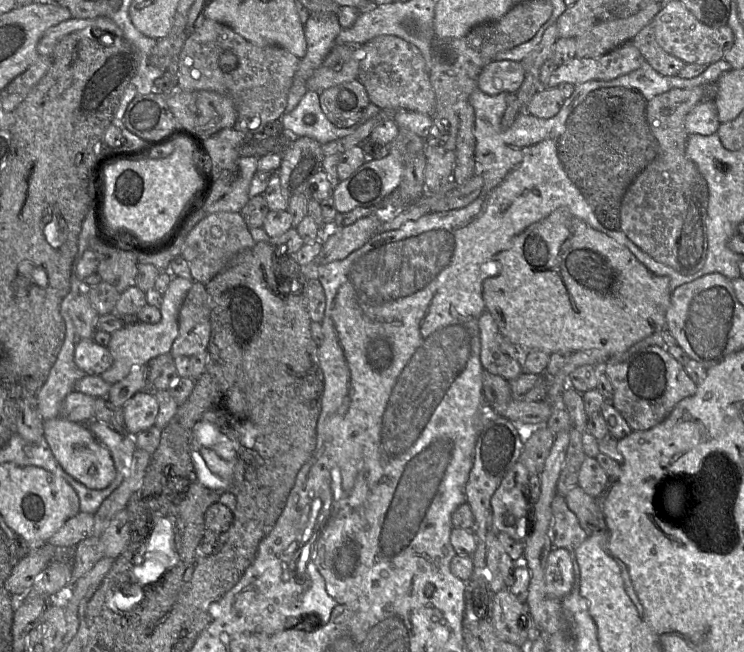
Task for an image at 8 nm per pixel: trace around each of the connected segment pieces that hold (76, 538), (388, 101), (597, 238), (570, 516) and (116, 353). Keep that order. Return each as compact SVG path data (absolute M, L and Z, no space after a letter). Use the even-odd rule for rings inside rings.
M80 511L68 519L48 542L55 546L74 547L93 535L94 525L94 514Z
M380 35L355 49L354 58L359 62L358 80L367 90L371 103L381 110L407 110L433 117L435 94L416 46L394 35Z
M565 209L553 211L545 219L532 224L516 235L510 242L510 247L500 252L495 261L497 262L497 275L490 276L483 282L485 307L491 313L501 333L511 343L518 346L523 354L526 350L533 349L541 350L549 355L555 352L601 350L614 356L628 351L635 344L655 333L667 330L666 312L670 306L673 291L669 278L653 274L624 245L572 216Z
M557 494L552 501L551 504L551 510L552 510L552 521L551 521L551 543L556 548L565 548L569 550L572 553L572 559L573 558L573 552L575 549L577 549L587 538L587 533L581 528L579 521L576 517L576 515L569 509L567 503L565 502L564 497Z
M173 276L166 292L162 295L162 303L159 308L161 320L158 323L129 322L111 334L107 348L112 355L113 363L110 368L100 374L103 380L114 384L125 378L136 366L144 365L161 354L171 353L173 342L179 334L179 312L191 287L192 283L187 279Z

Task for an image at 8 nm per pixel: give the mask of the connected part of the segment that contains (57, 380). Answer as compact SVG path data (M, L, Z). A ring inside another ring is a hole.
M74 262L71 276L71 290L64 297L60 308L66 327L65 340L49 372L47 380L36 395L38 409L44 420L61 416L61 404L65 397L75 391L74 386L79 379L88 375L80 370L74 361L74 350L78 337L73 321L69 316L68 307L70 301L77 294L87 293L88 295L89 288L89 286L85 285L75 275Z

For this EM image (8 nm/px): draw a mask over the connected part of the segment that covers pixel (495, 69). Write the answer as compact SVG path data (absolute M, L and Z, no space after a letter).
M495 60L486 65L478 78L478 88L487 95L517 93L524 82L521 62Z

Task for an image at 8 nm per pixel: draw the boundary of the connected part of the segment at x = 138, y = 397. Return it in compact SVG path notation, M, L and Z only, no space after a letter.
M149 390L137 392L123 406L126 432L132 436L155 425L158 401Z

